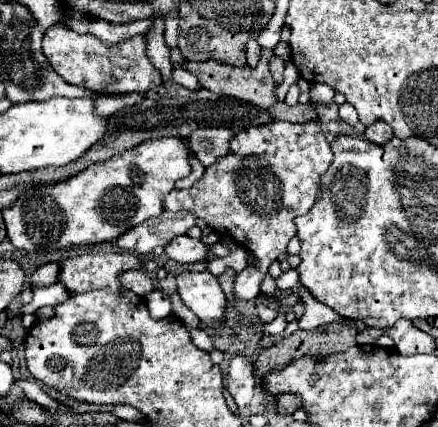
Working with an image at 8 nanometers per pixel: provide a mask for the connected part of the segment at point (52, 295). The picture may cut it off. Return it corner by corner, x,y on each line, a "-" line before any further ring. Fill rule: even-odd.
54,283
52,287
38,287
36,297
29,304
23,305
18,311
18,315
35,313
42,305
58,305
60,301
68,301
68,289
62,283

